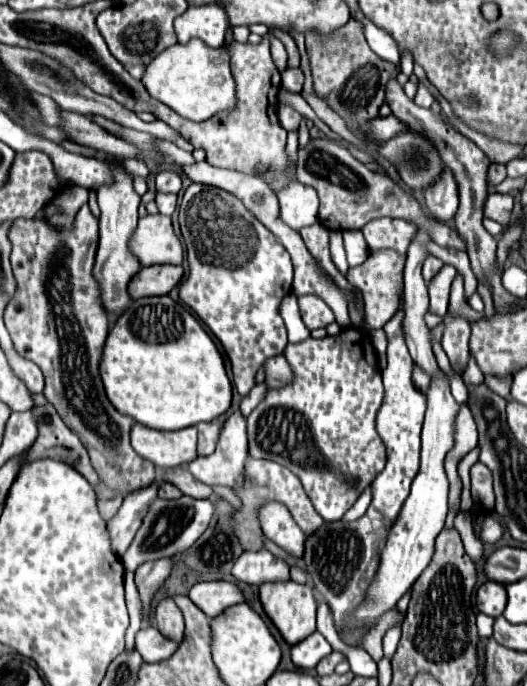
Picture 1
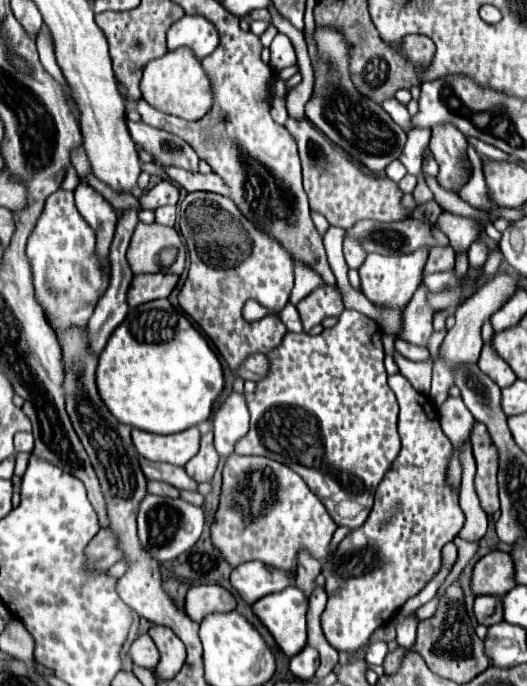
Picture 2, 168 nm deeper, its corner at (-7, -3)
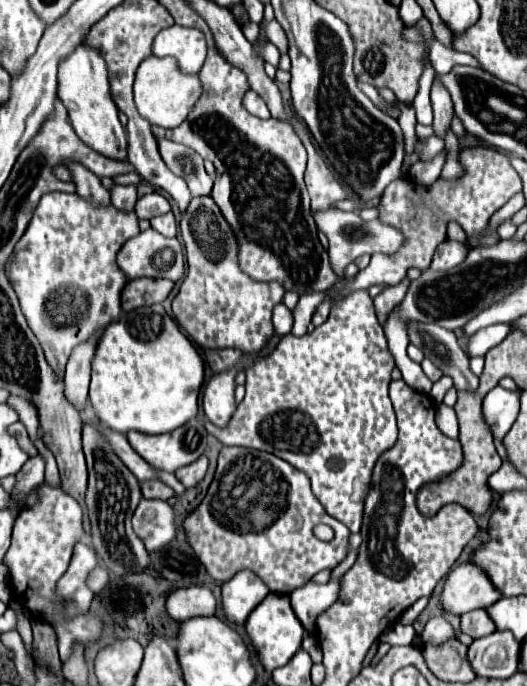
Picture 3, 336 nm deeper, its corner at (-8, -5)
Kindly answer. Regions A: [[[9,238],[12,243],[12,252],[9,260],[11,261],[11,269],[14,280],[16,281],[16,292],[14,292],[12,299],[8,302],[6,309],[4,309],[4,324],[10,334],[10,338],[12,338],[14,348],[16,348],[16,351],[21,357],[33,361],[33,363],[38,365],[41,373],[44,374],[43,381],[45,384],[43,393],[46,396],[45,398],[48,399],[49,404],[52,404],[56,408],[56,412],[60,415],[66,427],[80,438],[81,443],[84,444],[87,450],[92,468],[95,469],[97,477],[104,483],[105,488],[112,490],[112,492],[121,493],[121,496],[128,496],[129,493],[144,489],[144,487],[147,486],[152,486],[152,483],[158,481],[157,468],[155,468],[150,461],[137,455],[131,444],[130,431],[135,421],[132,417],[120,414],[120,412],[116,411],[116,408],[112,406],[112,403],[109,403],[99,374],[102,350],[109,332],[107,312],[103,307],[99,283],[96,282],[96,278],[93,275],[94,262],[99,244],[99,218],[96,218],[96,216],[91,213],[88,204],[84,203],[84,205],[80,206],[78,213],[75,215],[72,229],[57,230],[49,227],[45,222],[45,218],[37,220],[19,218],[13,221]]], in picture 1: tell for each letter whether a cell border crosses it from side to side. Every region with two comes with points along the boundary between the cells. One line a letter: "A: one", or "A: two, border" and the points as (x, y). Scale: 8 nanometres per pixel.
A: one

